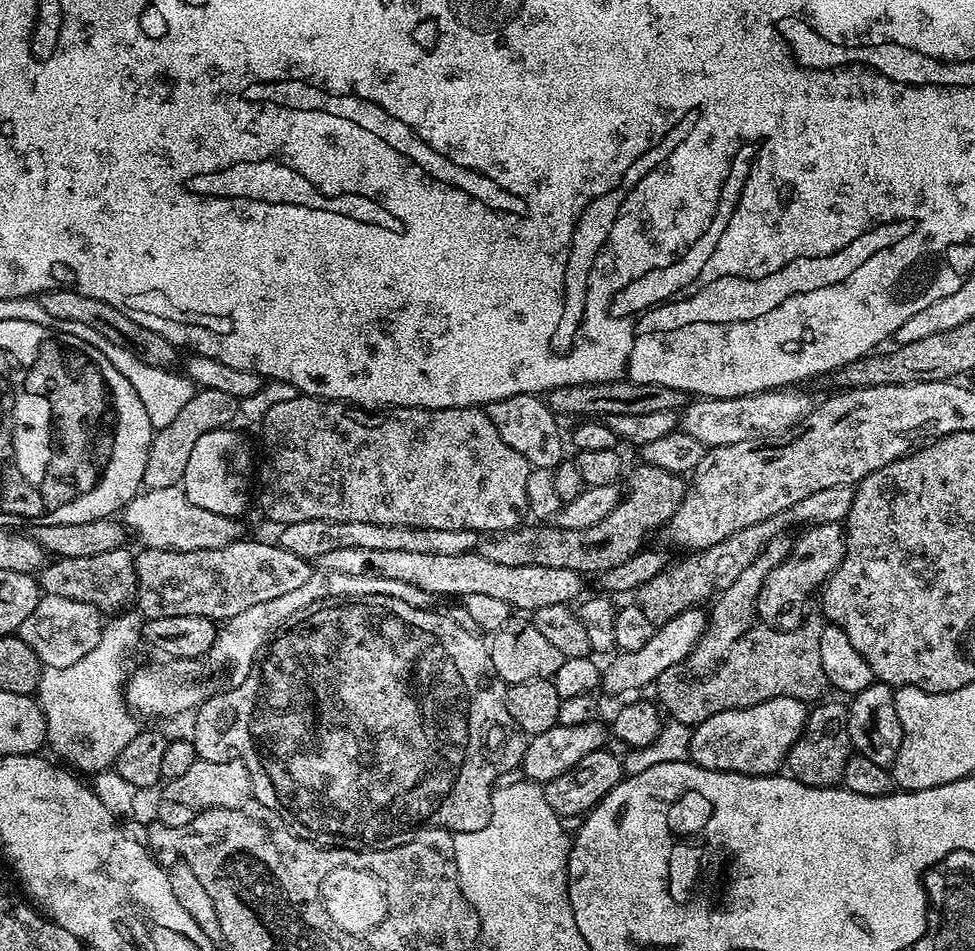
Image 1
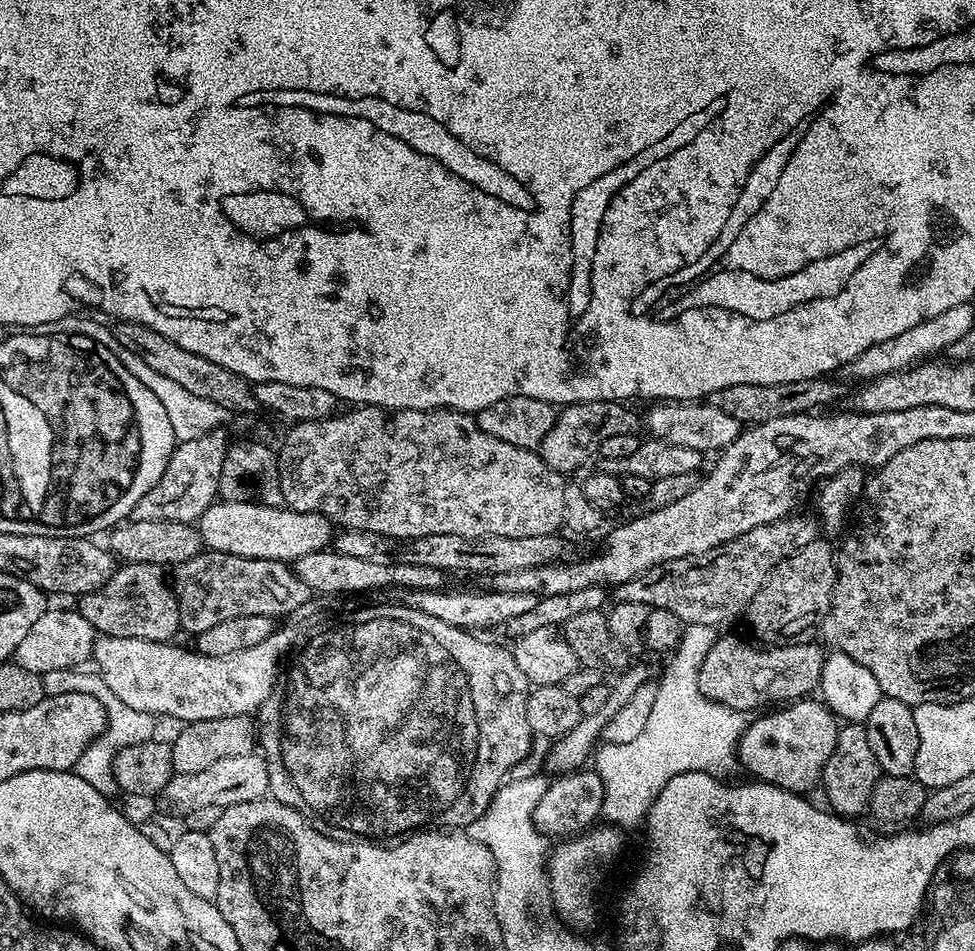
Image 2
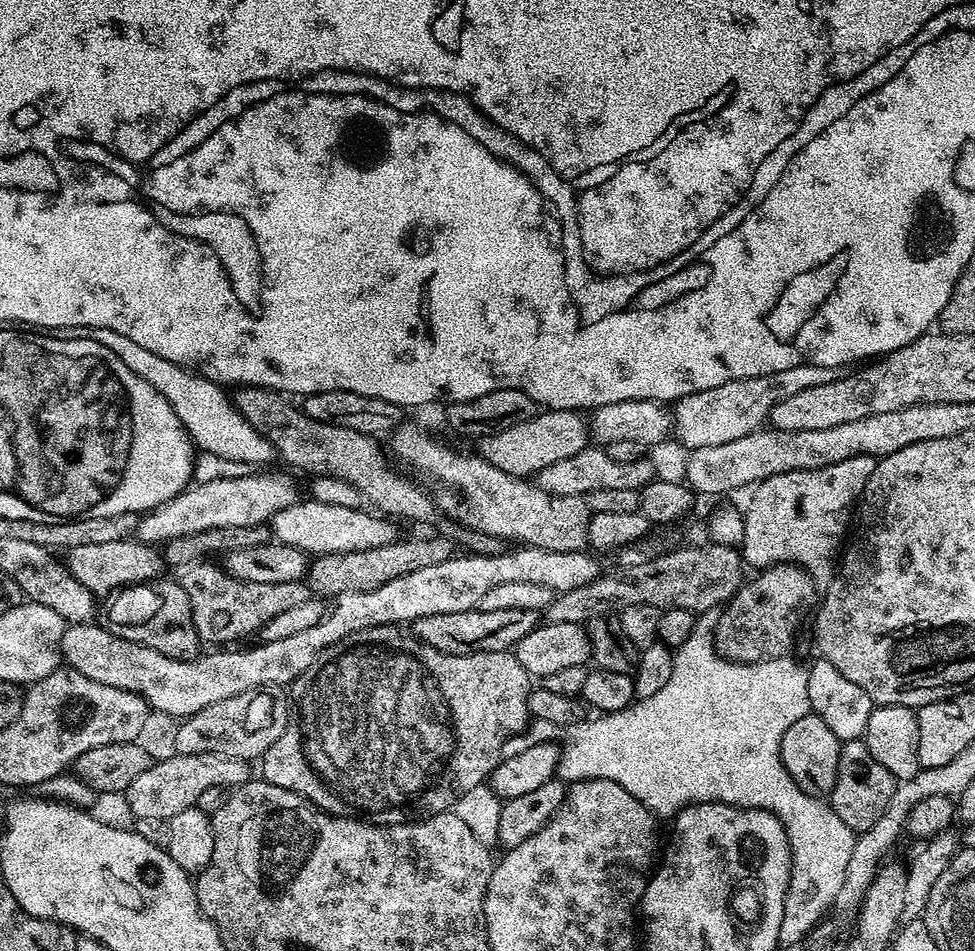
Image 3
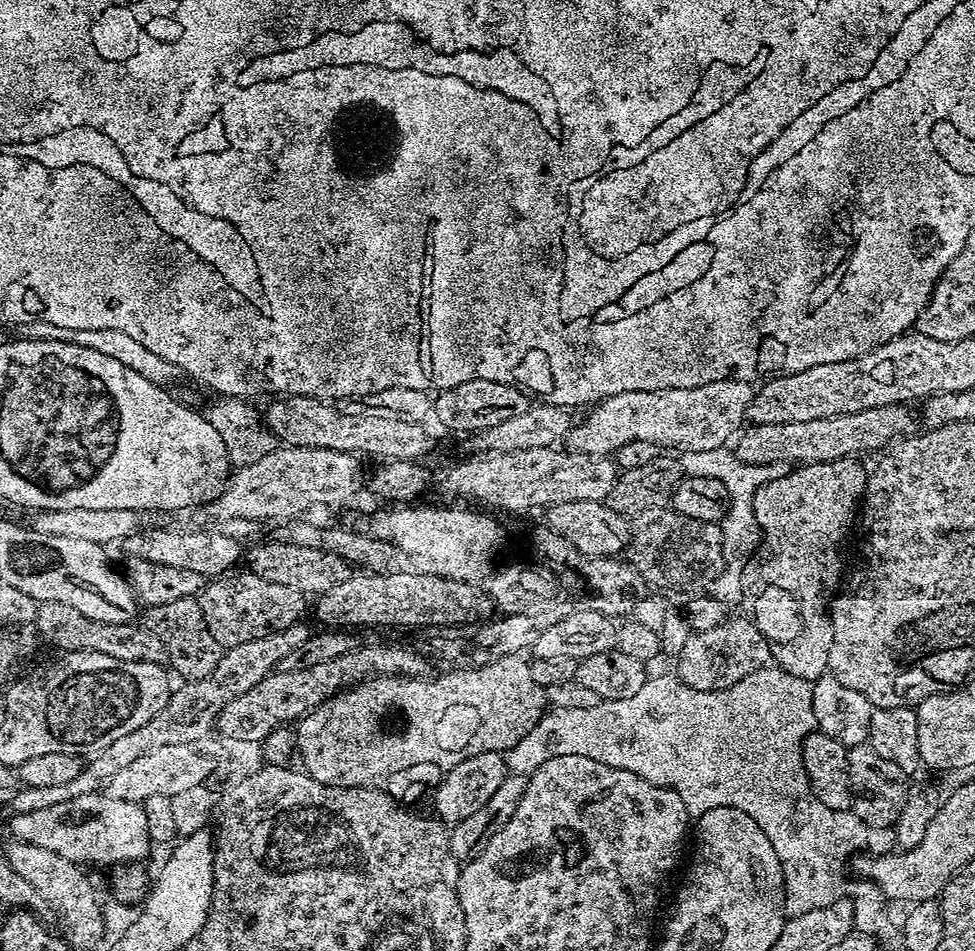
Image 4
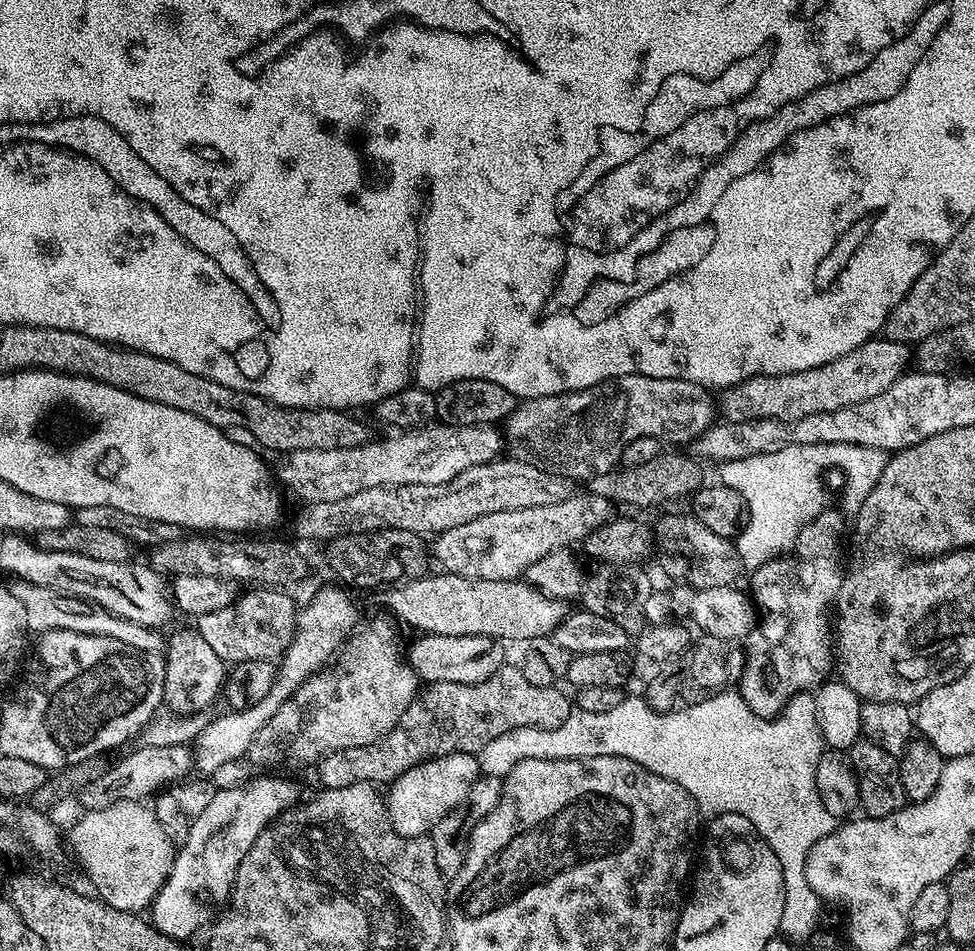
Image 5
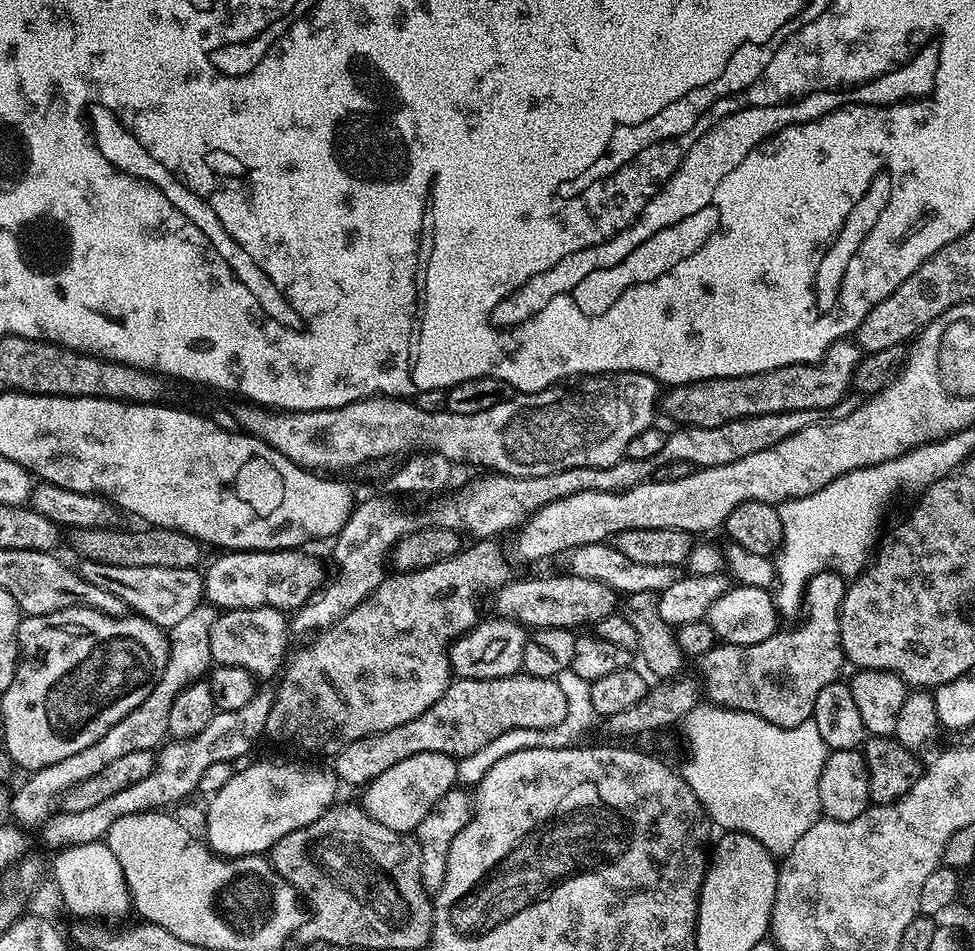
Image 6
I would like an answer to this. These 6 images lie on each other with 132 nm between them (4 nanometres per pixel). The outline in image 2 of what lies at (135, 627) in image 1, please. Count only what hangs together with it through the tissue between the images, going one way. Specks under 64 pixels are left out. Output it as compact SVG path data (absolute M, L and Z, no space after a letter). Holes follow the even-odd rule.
M63 668L62 670L50 670L41 673L43 690L49 695L64 692L86 693L100 700L100 704L103 705L107 714L107 722L100 735L92 740L86 750L82 752L82 756L78 758L73 771L76 776L89 783L94 790L98 790L103 796L112 798L119 793L117 780L113 776L113 758L126 746L137 745L138 742L153 739L156 731L156 720L148 712L134 710L133 707L127 706L122 702L106 685L105 680L99 673L92 670L84 672L84 670L82 668Z

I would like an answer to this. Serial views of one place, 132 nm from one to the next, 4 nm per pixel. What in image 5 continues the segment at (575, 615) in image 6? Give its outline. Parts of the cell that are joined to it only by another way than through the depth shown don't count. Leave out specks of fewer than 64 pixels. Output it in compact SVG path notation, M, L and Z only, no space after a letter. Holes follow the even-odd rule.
M425 574L385 591L385 606L393 608L420 634L493 636L498 642L519 642L551 636L570 611L563 599L547 596L520 578L475 580L469 576L432 575Z

